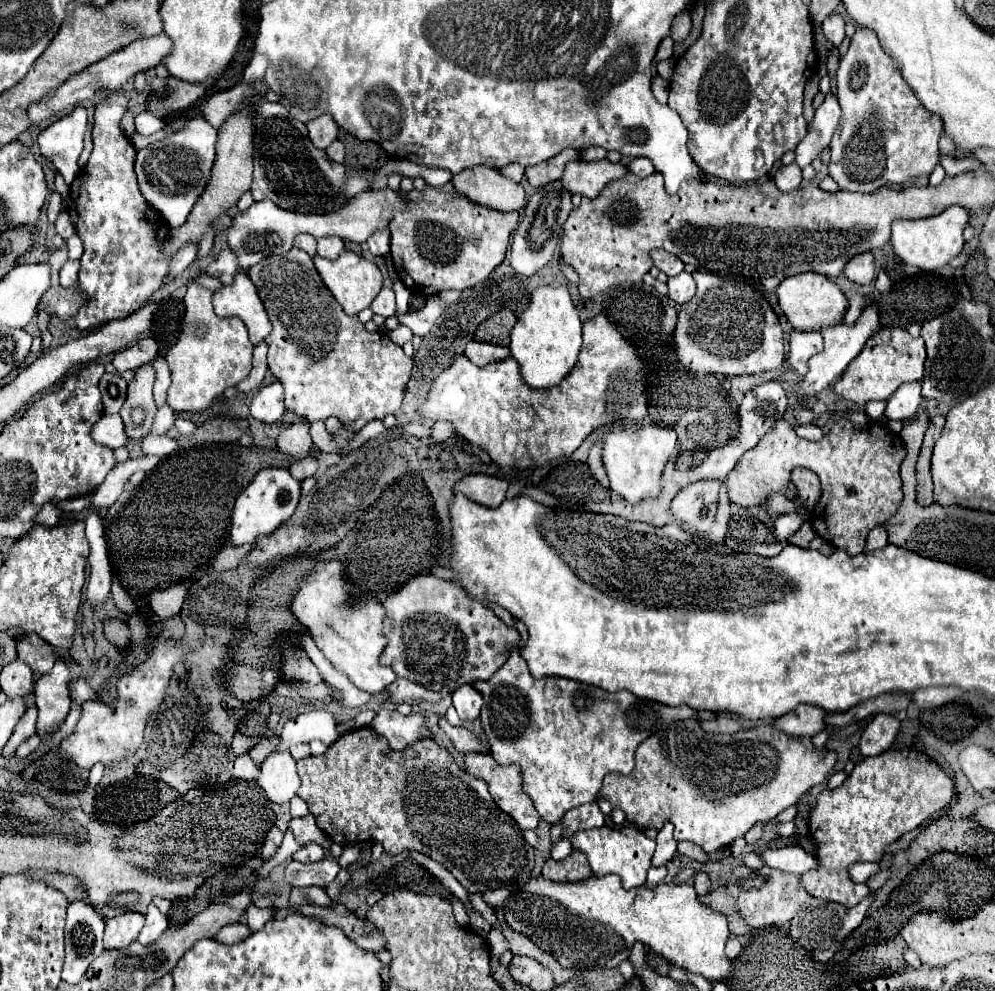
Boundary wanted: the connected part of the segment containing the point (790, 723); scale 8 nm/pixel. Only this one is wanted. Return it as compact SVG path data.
M811 705L797 707L795 711L791 711L791 715L783 715L775 719L773 725L793 737L815 737L827 727L825 711Z

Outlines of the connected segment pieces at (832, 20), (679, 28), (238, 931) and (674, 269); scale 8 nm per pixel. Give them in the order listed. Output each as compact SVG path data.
M839 13L829 15L829 17L823 21L821 27L823 27L823 33L825 33L827 41L833 43L835 47L839 47L841 41L845 39L845 21L843 21L843 17L841 17Z
M683 11L683 13L679 13L679 15L673 19L671 39L673 39L675 43L683 43L689 33L691 33L691 15L689 15L689 11Z
M233 923L233 925L227 925L227 927L223 927L219 933L217 933L217 941L219 943L227 943L227 945L231 945L231 943L239 943L239 941L243 941L245 937L249 937L249 929L247 929L247 925L245 923Z
M655 249L655 251L651 251L651 259L653 259L655 267L657 267L659 271L663 271L667 277L679 275L679 273L683 271L683 263L681 263L681 259L673 257L671 253L667 253L667 251L663 251L663 249Z

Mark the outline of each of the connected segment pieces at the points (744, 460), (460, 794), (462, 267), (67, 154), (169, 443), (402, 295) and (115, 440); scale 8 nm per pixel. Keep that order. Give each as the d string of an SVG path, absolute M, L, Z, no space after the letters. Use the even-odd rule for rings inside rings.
M779 421L753 449L743 453L737 467L727 477L729 499L731 499L731 503L737 503L741 507L755 507L755 505L763 503L763 499L767 495L783 493L787 483L789 483L789 475L795 467L811 469L813 473L819 475L821 489L823 489L823 495L821 495L819 503L815 505L815 509L811 513L813 529L817 531L819 537L823 537L831 545L839 545L839 547L843 547L843 549L847 549L855 555L855 553L863 551L865 535L873 527L877 527L883 521L887 521L889 517L893 517L897 507L901 505L903 491L901 491L901 479L899 479L899 465L905 459L905 455L907 455L907 449L905 449L903 441L897 435L891 435L881 425L869 425L861 431L857 431L857 429L851 427L849 421L839 421L831 427L831 431L821 441L813 443L813 441L801 439L795 433L795 429L791 427L791 423Z
M363 727L339 737L325 755L297 761L297 773L301 777L297 795L309 805L309 813L327 837L339 845L379 841L391 855L405 849L419 851L449 869L469 893L497 887L519 889L527 883L527 841L521 829L495 805L487 783L463 771L451 753L433 739L421 739L403 751L395 751L387 745L387 739L375 735L371 727Z
M447 183L445 187L425 187L423 191L411 191L405 193L409 199L409 207L405 211L397 211L395 219L391 221L391 257L395 263L395 269L405 271L409 275L407 287L423 297L433 297L447 289L469 289L477 283L485 281L491 271L505 259L509 237L513 227L519 221L519 213L501 213L477 203L469 203L469 199L463 199L453 191L453 185Z
M77 107L39 135L39 151L47 157L67 183L79 173L77 159L83 151L83 135L87 129L85 107Z
M147 435L143 439L143 455L159 455L159 457L167 457L171 453L175 453L180 449L175 439L167 437L167 435Z
M395 281L393 285L393 291L397 295L397 317L405 315L409 311L409 299L411 299L411 291L403 285L403 281Z
M103 415L91 429L91 439L109 449L127 445L127 435L123 431L123 421L119 415Z

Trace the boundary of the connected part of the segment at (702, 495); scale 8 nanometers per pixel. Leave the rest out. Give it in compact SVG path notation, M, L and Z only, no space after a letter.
M699 481L679 491L669 505L675 523L695 537L705 537L715 525L719 485L719 481Z

